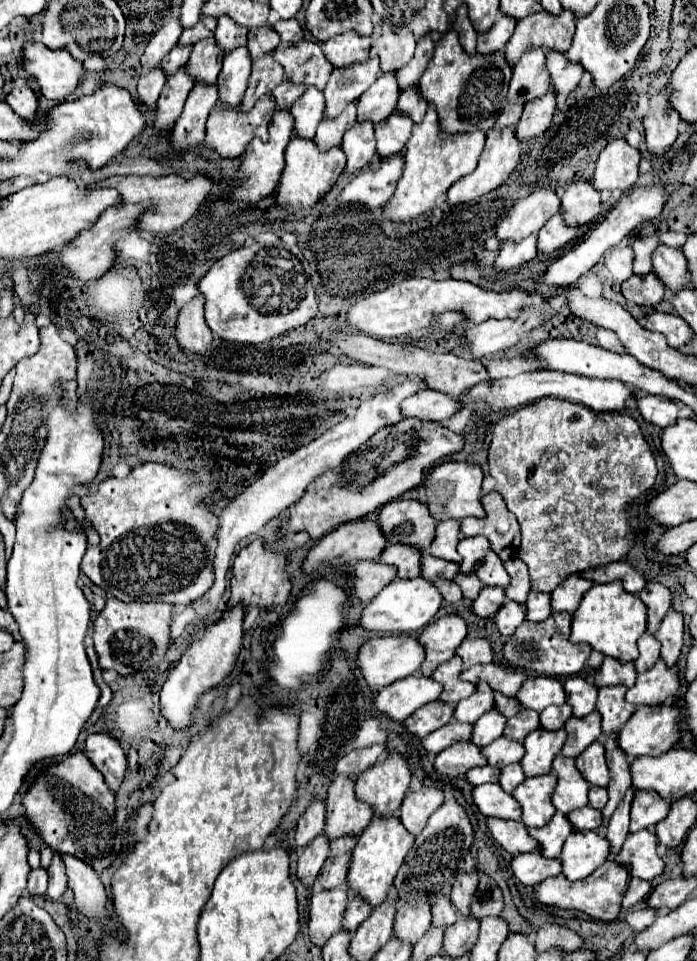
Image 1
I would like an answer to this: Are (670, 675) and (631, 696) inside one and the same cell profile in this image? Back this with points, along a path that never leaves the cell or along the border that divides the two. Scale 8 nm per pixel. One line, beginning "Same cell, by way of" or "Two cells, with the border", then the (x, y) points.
Same cell, by way of (640, 691)

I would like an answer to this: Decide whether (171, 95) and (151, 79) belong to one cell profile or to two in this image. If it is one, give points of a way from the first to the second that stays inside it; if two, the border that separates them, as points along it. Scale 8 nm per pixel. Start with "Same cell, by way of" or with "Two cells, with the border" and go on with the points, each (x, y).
Two cells, with the border (153, 110), (155, 105), (157, 104), (160, 94), (162, 93), (162, 90), (164, 89), (164, 86), (166, 85), (167, 77)

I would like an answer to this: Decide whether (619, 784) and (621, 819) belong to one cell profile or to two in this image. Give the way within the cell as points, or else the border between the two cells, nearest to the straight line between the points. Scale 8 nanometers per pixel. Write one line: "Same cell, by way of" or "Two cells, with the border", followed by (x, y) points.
Two cells, with the border (604, 833), (610, 818), (622, 803), (626, 792), (632, 787)

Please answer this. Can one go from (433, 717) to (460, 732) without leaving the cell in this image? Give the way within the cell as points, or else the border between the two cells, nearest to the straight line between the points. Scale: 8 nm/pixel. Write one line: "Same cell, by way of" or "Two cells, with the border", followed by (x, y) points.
Two cells, with the border (421, 741), (430, 732), (442, 728), (442, 726), (445, 726), (452, 720)

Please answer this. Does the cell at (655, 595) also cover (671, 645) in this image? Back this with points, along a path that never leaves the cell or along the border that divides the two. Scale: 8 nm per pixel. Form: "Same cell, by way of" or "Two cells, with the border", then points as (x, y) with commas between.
Two cells, with the border (655, 635), (655, 633), (659, 630), (662, 620), (666, 617), (668, 610), (674, 607)

